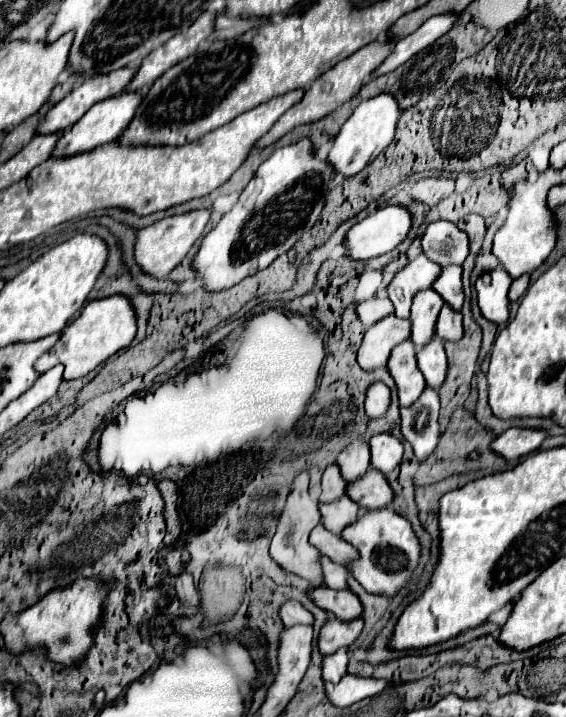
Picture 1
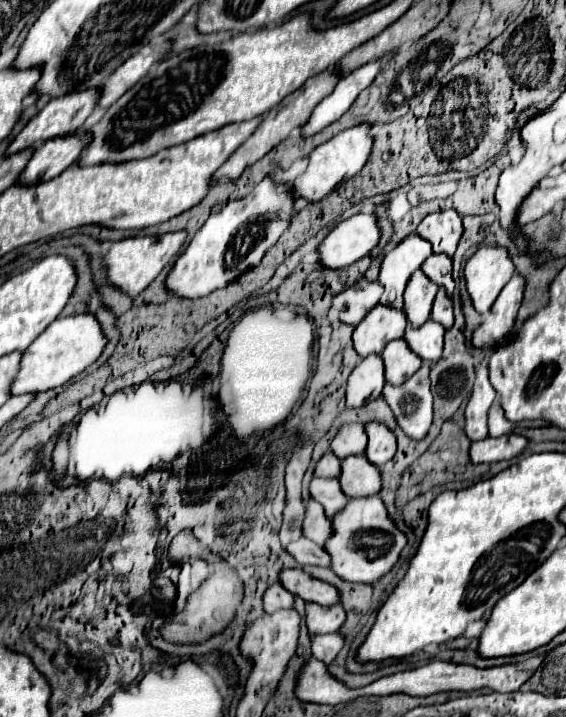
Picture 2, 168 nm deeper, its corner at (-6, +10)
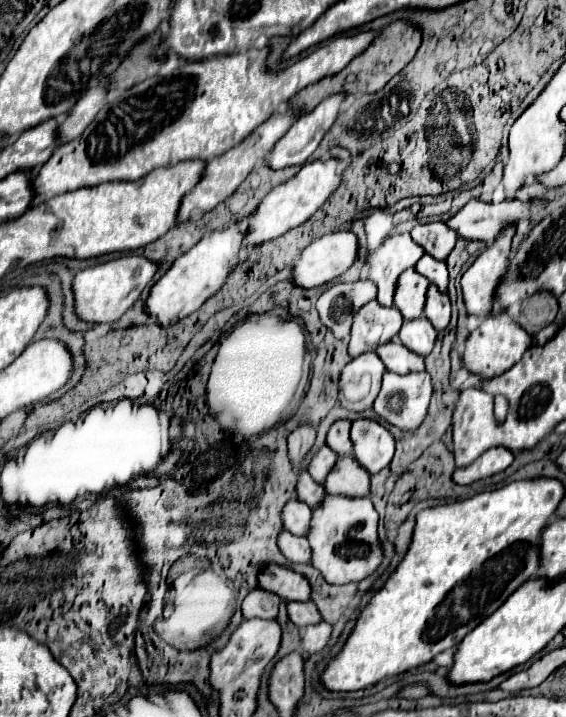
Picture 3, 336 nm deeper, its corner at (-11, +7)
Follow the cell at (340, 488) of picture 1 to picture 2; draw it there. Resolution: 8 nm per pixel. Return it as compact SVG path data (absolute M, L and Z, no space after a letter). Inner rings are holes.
M326 452L316 468L314 468L314 476L318 478L338 478L340 476L340 460L334 456L334 452Z

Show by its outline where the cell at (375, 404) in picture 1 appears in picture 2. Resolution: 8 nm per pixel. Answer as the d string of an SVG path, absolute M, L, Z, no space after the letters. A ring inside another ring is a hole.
M378 354L366 356L350 374L346 384L346 406L358 408L374 400L384 386L384 364Z

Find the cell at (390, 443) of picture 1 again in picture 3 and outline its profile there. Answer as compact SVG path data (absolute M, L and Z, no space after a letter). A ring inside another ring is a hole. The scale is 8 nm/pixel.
M355 419L351 427L355 459L373 475L387 467L395 453L393 435L375 419Z

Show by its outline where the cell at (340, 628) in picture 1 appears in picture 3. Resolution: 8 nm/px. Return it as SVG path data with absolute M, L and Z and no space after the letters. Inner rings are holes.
M291 601L287 605L287 609L289 609L289 619L299 629L305 629L307 625L319 625L323 621L323 615L319 613L315 603L295 603L295 601Z

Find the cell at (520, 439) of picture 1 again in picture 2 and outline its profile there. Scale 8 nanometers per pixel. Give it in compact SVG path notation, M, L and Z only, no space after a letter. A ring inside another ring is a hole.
M518 434L500 436L500 438L484 438L470 446L470 462L472 464L490 464L500 460L510 460L518 456L526 448L526 438Z

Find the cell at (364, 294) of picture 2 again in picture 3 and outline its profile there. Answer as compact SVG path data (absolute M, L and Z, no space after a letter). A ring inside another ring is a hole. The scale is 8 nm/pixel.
M373 281L337 283L321 293L317 311L323 325L327 325L337 339L347 339L355 313L373 299L377 299L377 285Z

